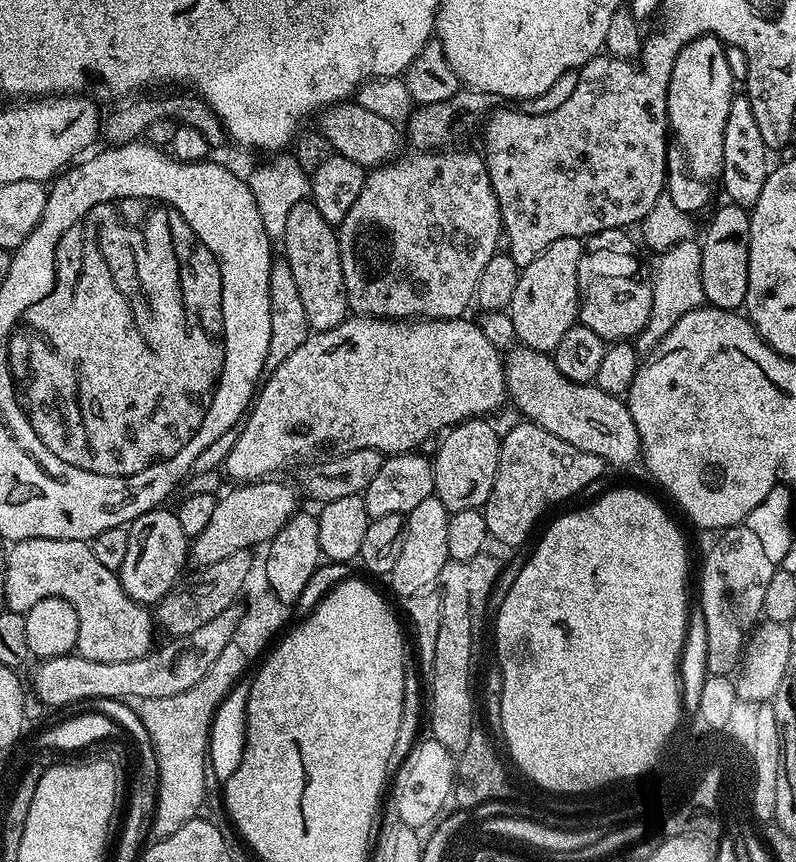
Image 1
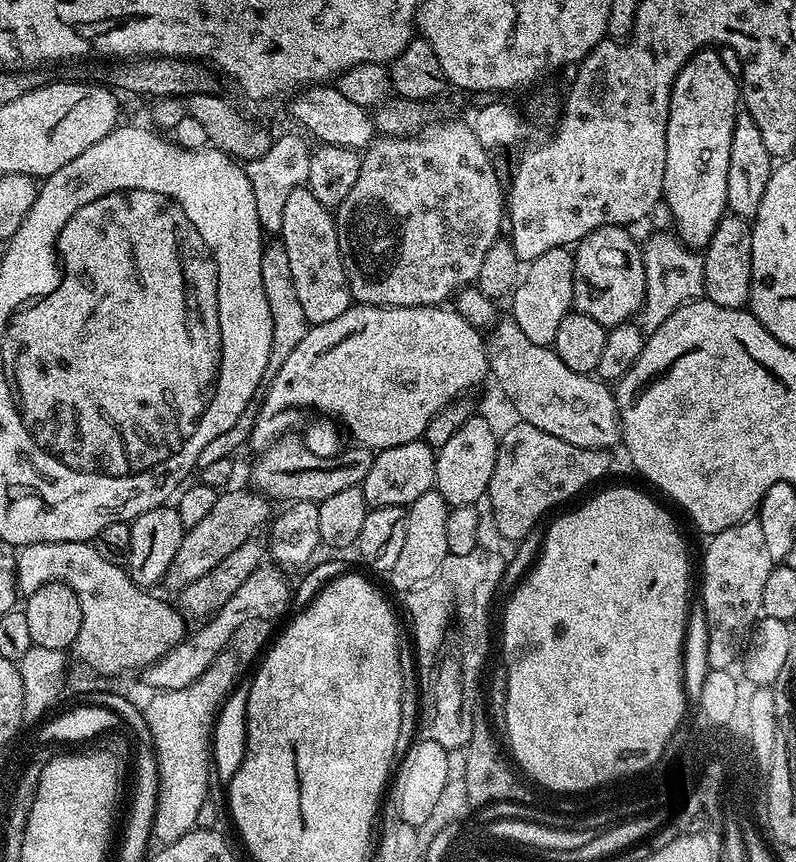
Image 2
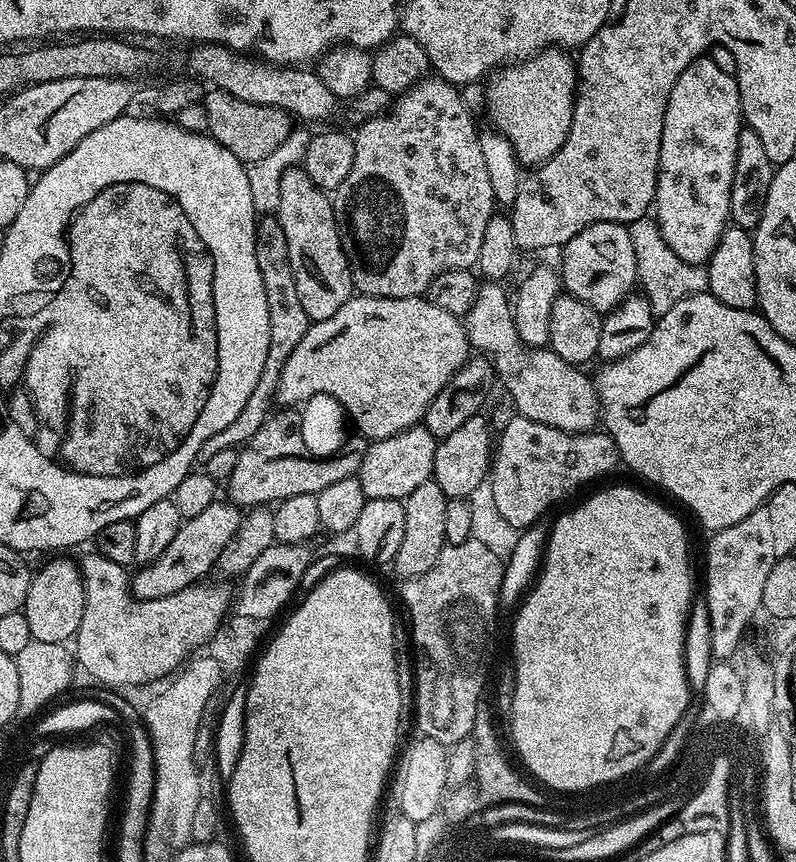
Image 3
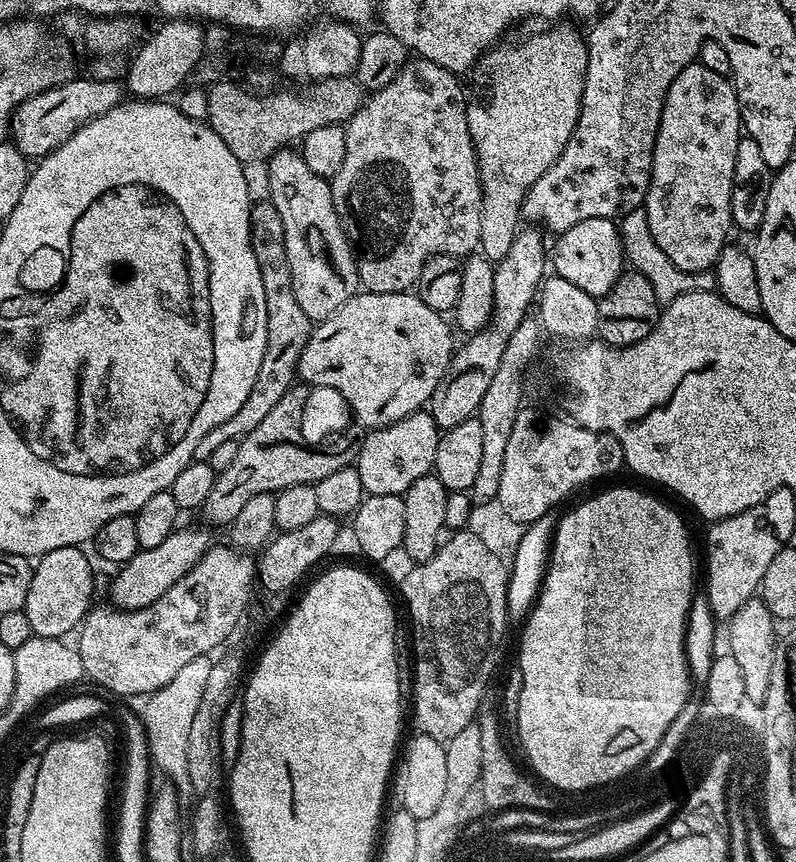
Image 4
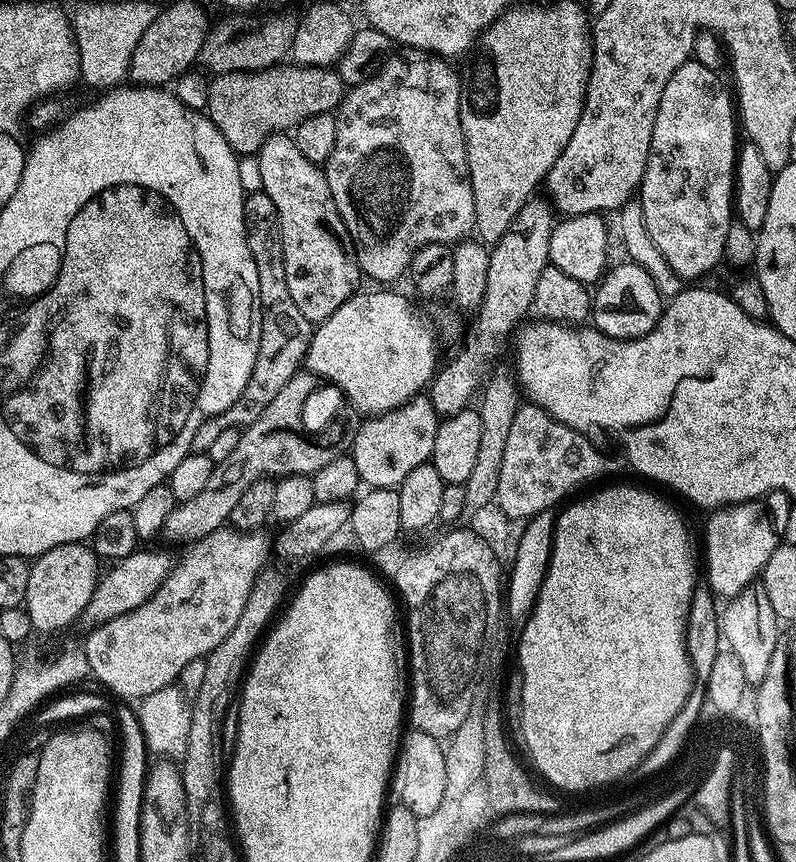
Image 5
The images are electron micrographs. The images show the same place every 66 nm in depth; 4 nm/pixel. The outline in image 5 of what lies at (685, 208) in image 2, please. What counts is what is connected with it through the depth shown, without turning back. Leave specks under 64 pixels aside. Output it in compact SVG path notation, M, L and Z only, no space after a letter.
M689 58L685 64L678 66L678 70L674 70L670 82L666 82L666 90L662 90L662 98L658 102L658 114L654 118L654 138L650 138L650 154L646 162L646 170L644 177L638 189L638 199L642 206L642 214L646 218L646 230L650 230L650 238L654 238L654 246L658 246L658 250L662 250L662 258L666 258L666 262L670 262L670 270L674 270L674 274L680 276L681 281L696 282L699 276L704 276L719 260L725 259L724 247L726 246L726 234L730 230L730 226L734 222L734 181L736 179L736 163L738 153L738 141L736 142L736 132L738 136L738 116L734 111L734 96L724 89L724 84L720 81L722 78L720 72L714 70L706 70L706 66L702 66Z

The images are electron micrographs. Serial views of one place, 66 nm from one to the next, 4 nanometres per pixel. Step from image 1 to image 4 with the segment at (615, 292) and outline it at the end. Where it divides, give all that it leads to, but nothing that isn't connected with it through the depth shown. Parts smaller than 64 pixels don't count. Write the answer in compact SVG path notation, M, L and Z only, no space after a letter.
M586 218L578 226L559 233L555 237L556 253L551 253L550 264L555 275L574 282L586 294L594 297L605 296L616 285L626 268L624 247L620 241L620 229L615 219Z

